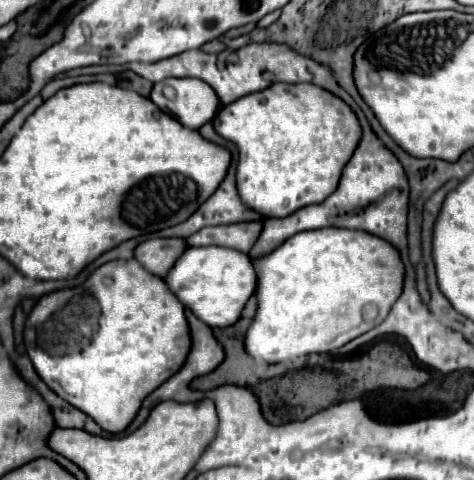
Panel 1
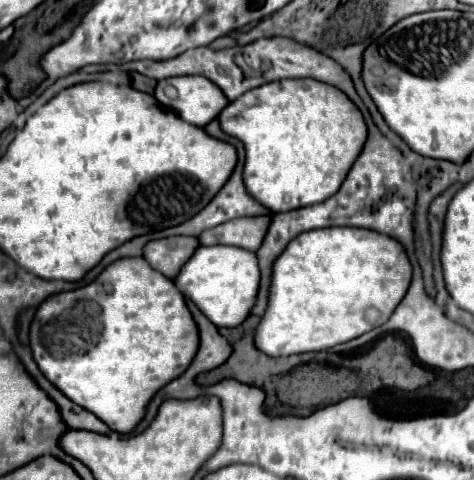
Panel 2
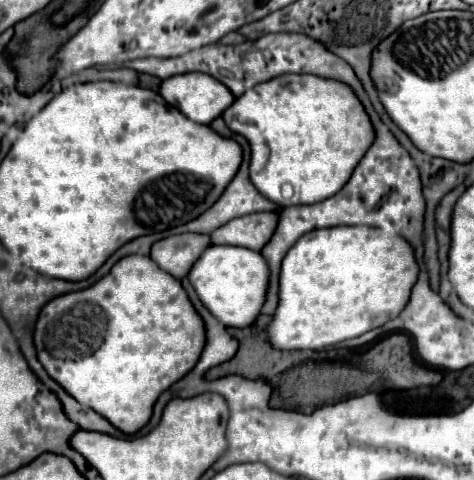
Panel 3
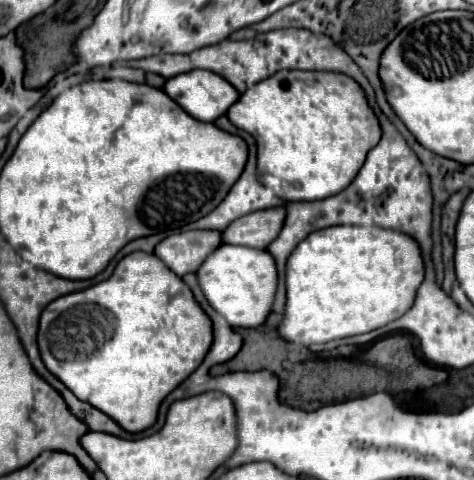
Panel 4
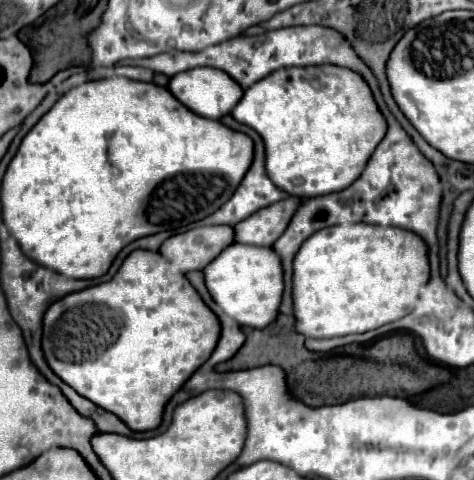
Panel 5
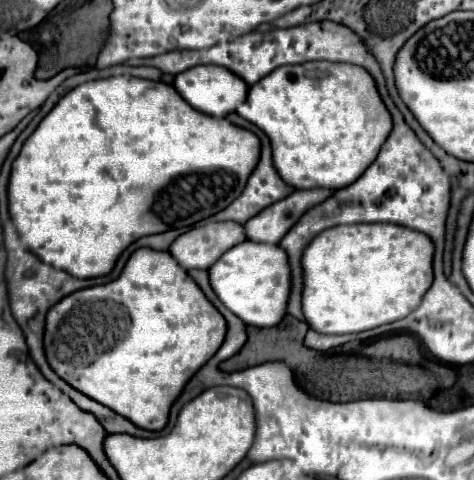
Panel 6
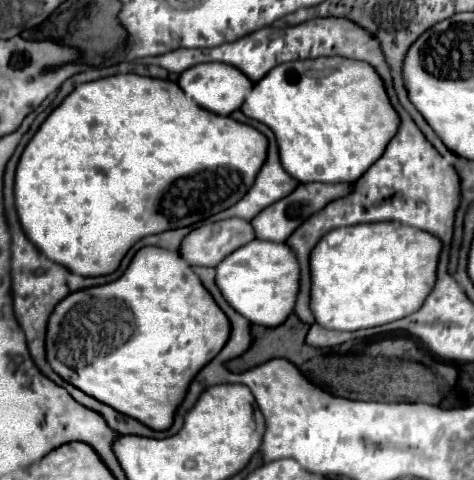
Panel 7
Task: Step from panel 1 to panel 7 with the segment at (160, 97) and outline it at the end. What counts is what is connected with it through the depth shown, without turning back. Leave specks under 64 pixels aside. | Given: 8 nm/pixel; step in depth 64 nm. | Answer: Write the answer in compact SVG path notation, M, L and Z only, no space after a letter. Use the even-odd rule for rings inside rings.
M206 62L206 64L198 64L194 68L188 68L188 72L180 74L178 84L196 104L200 104L202 108L206 108L214 114L222 114L222 116L228 116L234 110L238 110L254 86L248 80L248 76L244 76L238 68L232 68L230 64L220 64L220 62Z

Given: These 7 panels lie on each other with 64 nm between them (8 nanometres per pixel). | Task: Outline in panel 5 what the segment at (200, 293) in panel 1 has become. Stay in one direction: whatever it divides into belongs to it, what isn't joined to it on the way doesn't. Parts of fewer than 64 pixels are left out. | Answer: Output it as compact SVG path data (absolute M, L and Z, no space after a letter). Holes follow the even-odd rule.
M232 244L204 268L204 278L216 304L222 306L224 312L238 324L266 328L276 320L284 292L284 270L280 264L280 256L276 256L272 248Z

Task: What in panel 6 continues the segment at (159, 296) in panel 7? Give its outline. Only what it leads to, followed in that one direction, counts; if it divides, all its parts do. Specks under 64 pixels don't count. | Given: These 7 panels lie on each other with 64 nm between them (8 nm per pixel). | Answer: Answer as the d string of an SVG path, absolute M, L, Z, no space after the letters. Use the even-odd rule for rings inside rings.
M138 248L126 262L120 278L72 292L50 308L46 316L44 350L52 370L72 388L144 430L162 430L168 424L174 400L186 382L218 352L224 336L224 316L220 316L214 304L204 296L188 270L180 268L168 252ZM76 300L112 300L112 304L120 304L120 308L128 312L128 320L132 320L128 332L124 332L124 340L120 340L112 352L96 356L92 364L64 364L64 360L52 352L52 332L60 328L60 316L64 316Z

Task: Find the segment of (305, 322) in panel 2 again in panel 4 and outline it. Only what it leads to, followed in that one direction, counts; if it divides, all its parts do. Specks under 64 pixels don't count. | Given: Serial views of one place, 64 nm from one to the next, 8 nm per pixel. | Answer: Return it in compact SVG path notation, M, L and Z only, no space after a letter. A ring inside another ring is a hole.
M330 226L312 232L288 258L288 302L280 334L288 342L324 344L366 334L400 318L424 280L424 260L412 236L378 226Z

